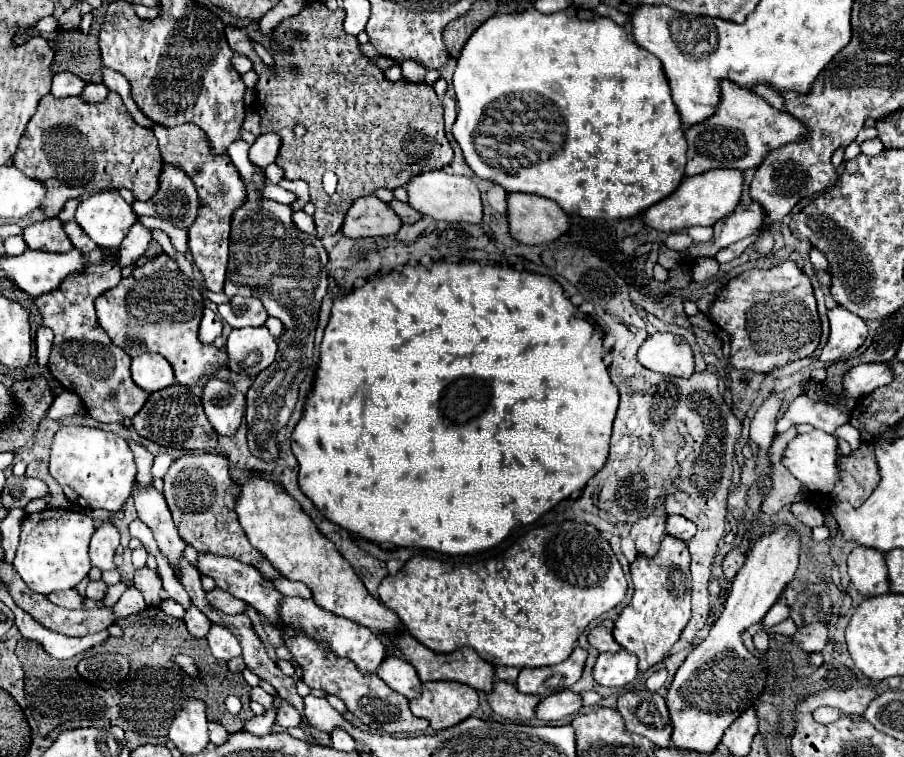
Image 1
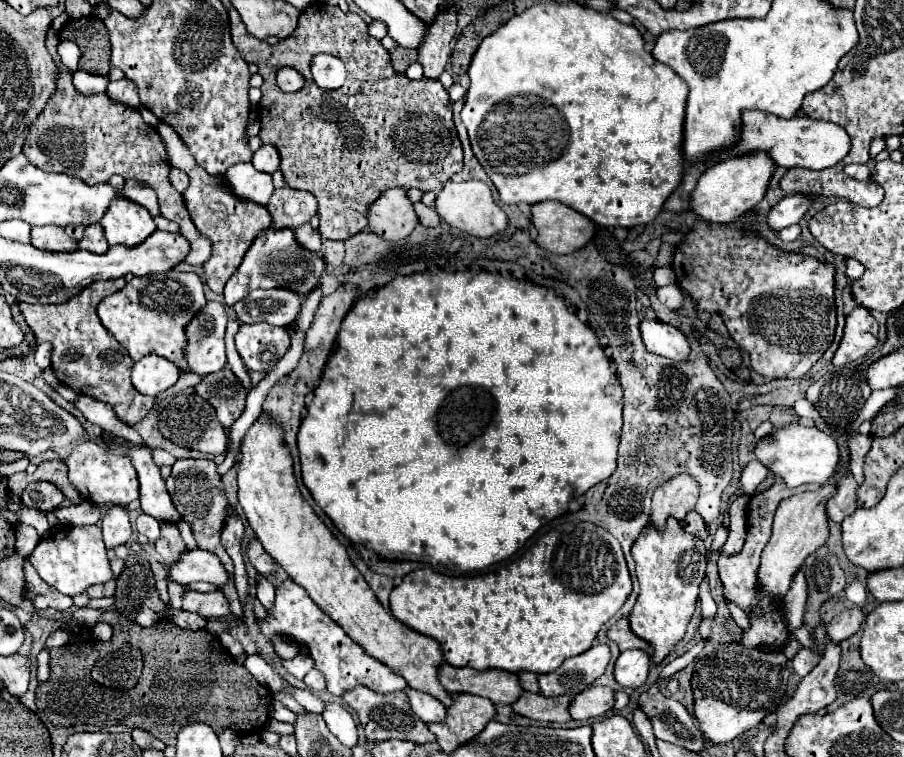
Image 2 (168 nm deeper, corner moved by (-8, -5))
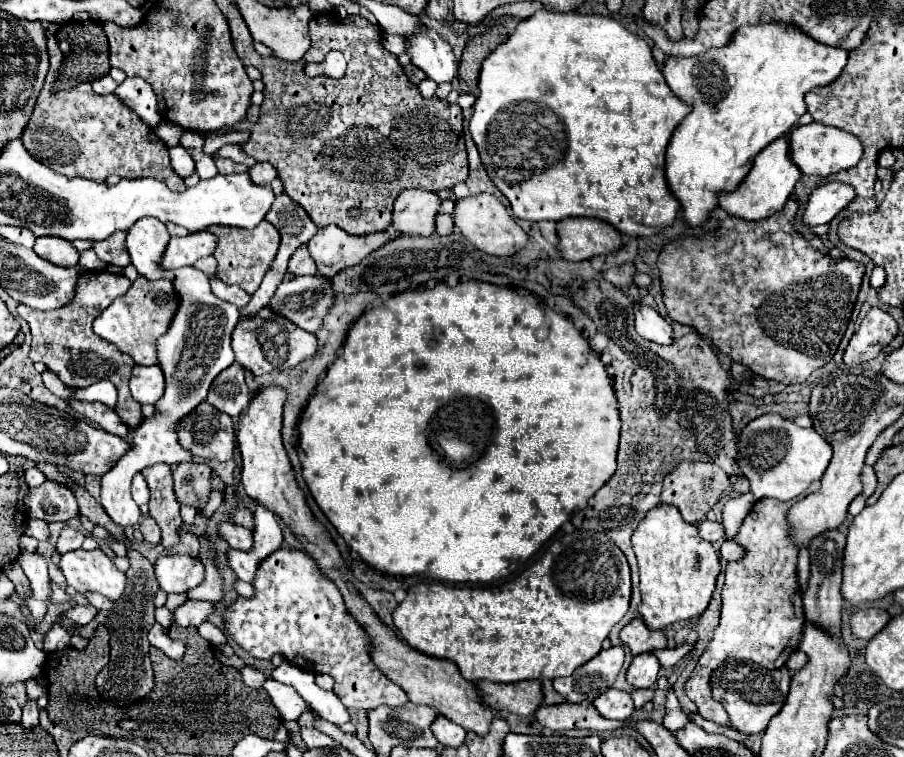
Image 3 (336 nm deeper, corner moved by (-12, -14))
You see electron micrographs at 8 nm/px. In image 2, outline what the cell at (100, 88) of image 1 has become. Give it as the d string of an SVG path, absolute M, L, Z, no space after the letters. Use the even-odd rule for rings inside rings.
M120 79L120 81L112 81L108 85L108 91L106 91L114 101L118 103L124 103L128 107L134 107L134 109L140 109L140 99L138 99L138 87L130 81L130 79Z

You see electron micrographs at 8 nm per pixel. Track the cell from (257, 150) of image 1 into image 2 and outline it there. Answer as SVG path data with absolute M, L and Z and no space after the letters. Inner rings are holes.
M262 145L254 157L252 157L252 165L258 169L258 171L264 171L264 173L274 173L280 165L280 157L278 157L278 151L276 147L272 145Z

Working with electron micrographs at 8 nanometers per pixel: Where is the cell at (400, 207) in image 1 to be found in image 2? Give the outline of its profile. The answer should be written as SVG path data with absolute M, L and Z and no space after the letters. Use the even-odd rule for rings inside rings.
M414 203L414 207L416 207L418 219L420 219L422 225L426 225L426 227L438 227L438 225L442 223L442 219L440 219L440 215L436 213L434 207L428 207L428 205L424 205L424 203Z

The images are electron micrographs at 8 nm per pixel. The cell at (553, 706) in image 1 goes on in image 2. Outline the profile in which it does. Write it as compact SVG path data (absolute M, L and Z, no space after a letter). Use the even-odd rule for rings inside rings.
M588 687L584 693L576 695L570 705L572 719L578 721L602 717L612 709L614 709L614 689L610 687Z

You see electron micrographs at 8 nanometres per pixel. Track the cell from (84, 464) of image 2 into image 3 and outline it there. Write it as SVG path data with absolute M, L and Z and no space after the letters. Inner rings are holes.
M140 472L132 478L132 500L138 506L148 502L148 484L146 484L146 480L144 480L144 476Z

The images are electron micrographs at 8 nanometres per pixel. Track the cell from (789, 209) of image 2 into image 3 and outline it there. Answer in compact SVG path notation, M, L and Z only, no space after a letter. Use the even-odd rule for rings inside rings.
M832 182L826 186L816 188L806 202L804 214L802 214L802 224L806 226L816 226L816 224L828 224L848 202L852 202L856 194L848 184Z

